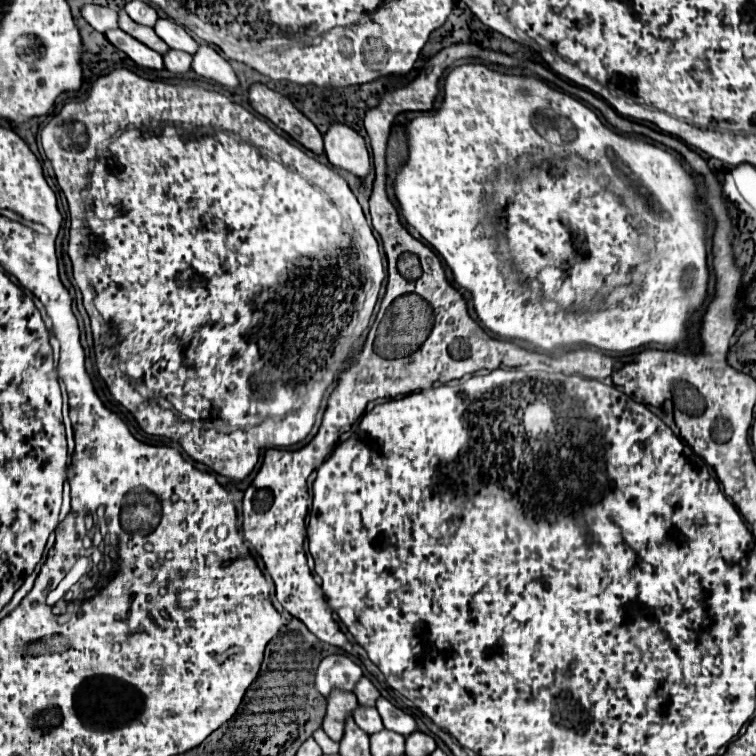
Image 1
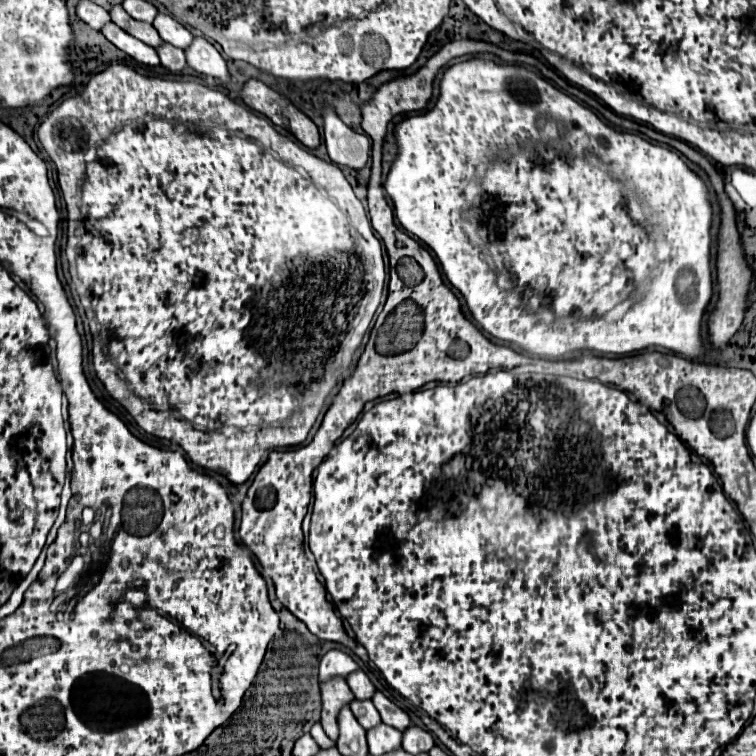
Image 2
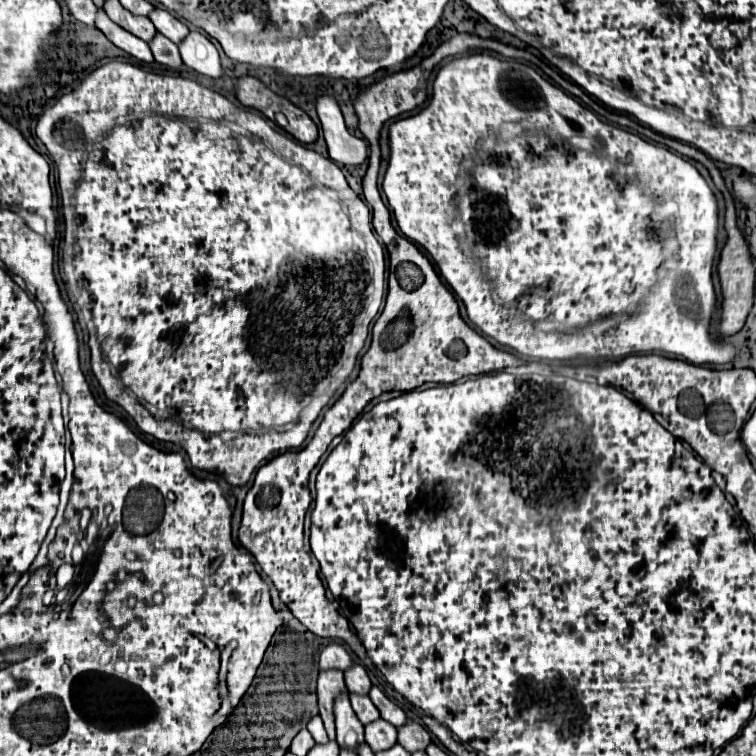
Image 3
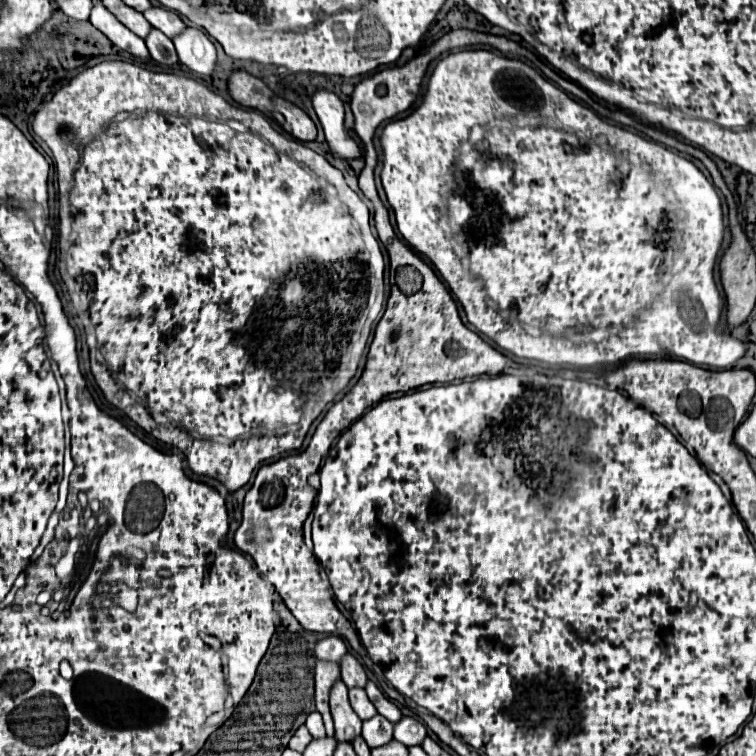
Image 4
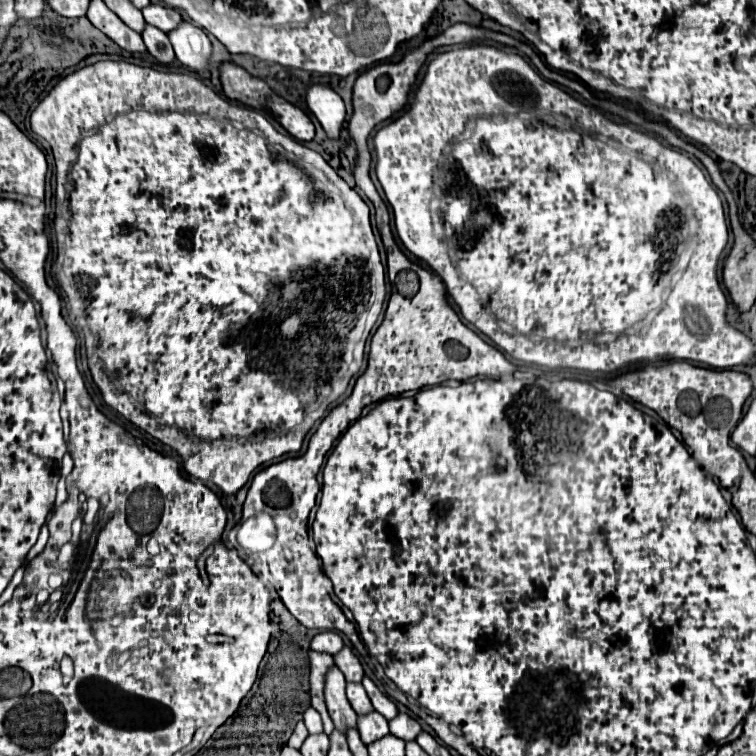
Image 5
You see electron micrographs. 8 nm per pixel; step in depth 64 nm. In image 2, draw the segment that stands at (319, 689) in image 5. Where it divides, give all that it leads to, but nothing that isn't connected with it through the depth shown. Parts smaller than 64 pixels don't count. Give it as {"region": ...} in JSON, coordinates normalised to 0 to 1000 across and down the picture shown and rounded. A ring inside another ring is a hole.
{"region":[[[450,897],[437,899],[426,907],[426,963],[437,979],[447,979],[447,944],[452,934],[460,934],[468,926],[466,913]]]}

